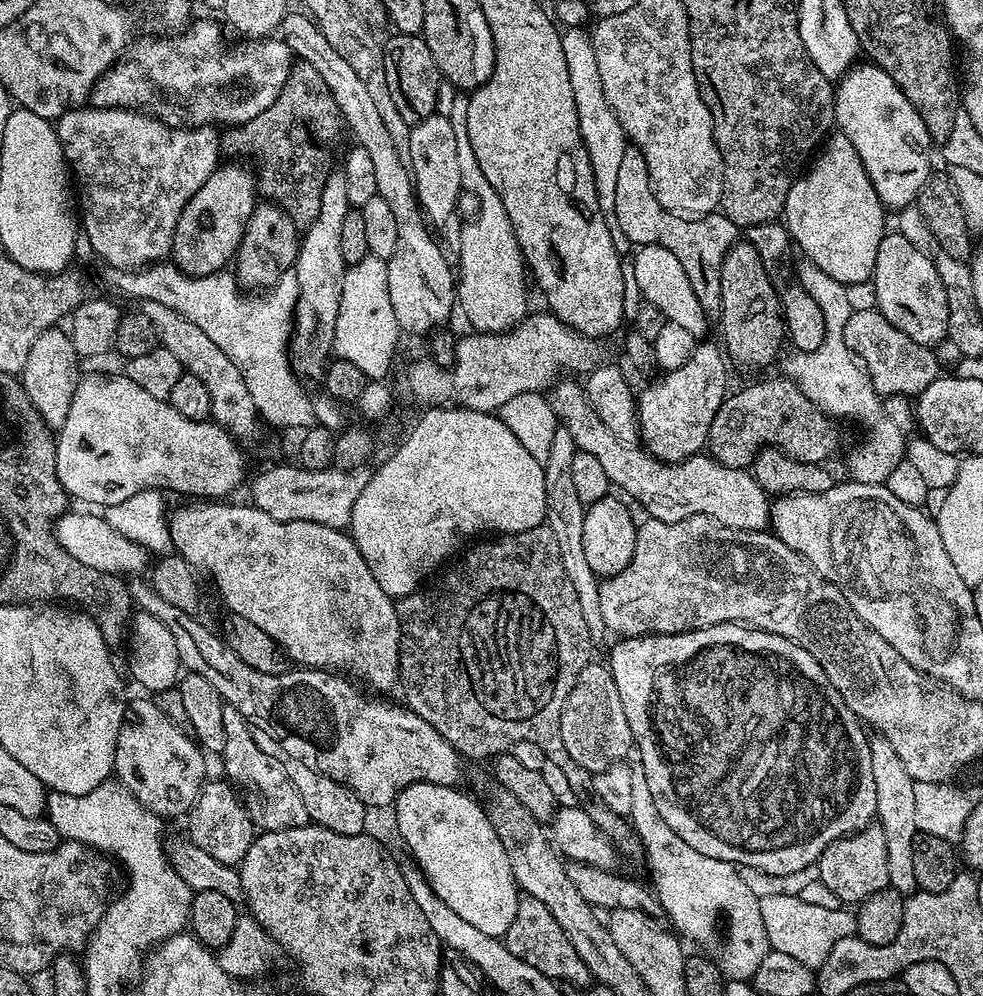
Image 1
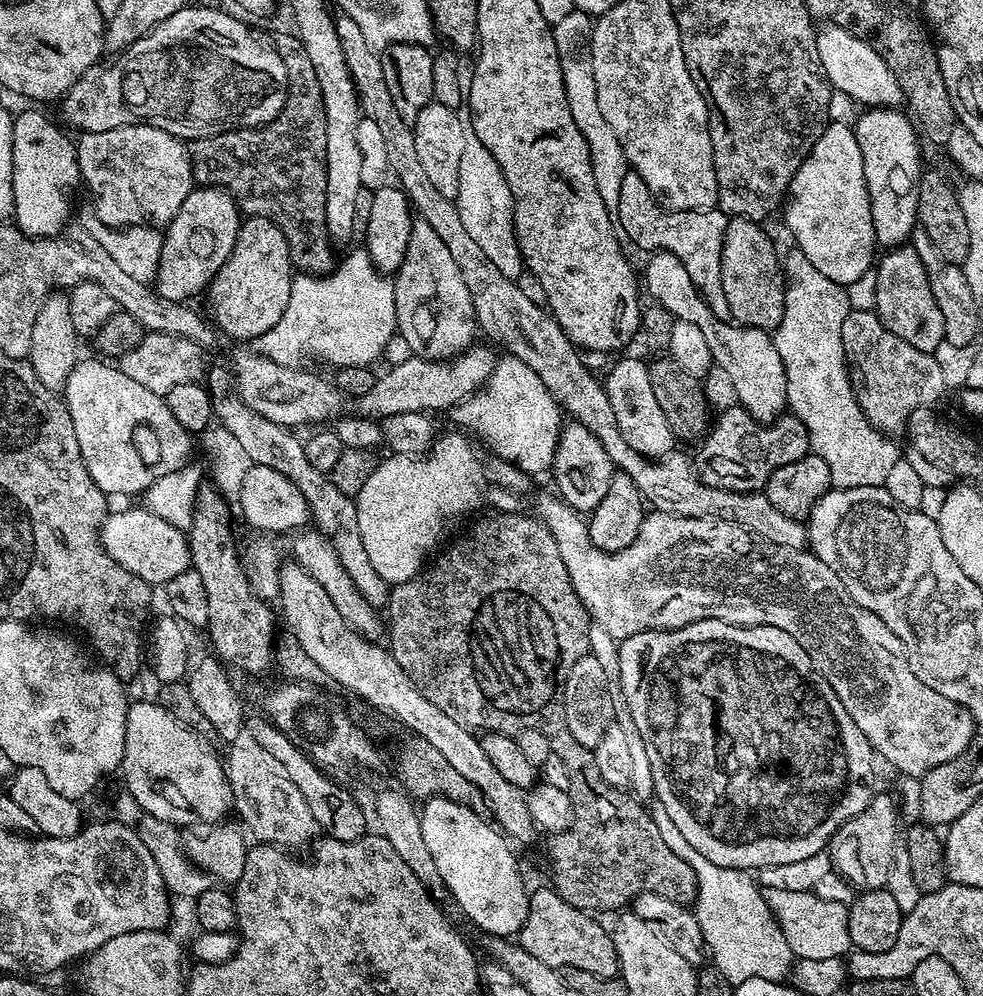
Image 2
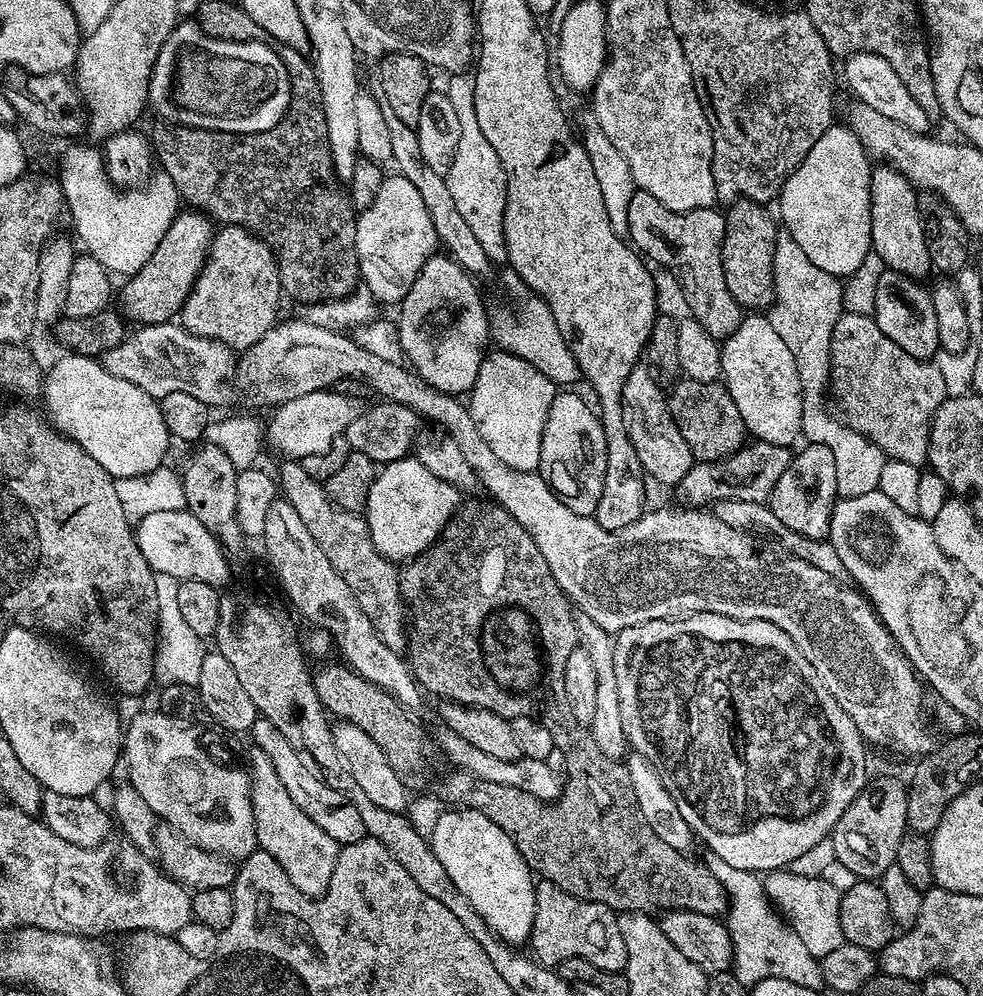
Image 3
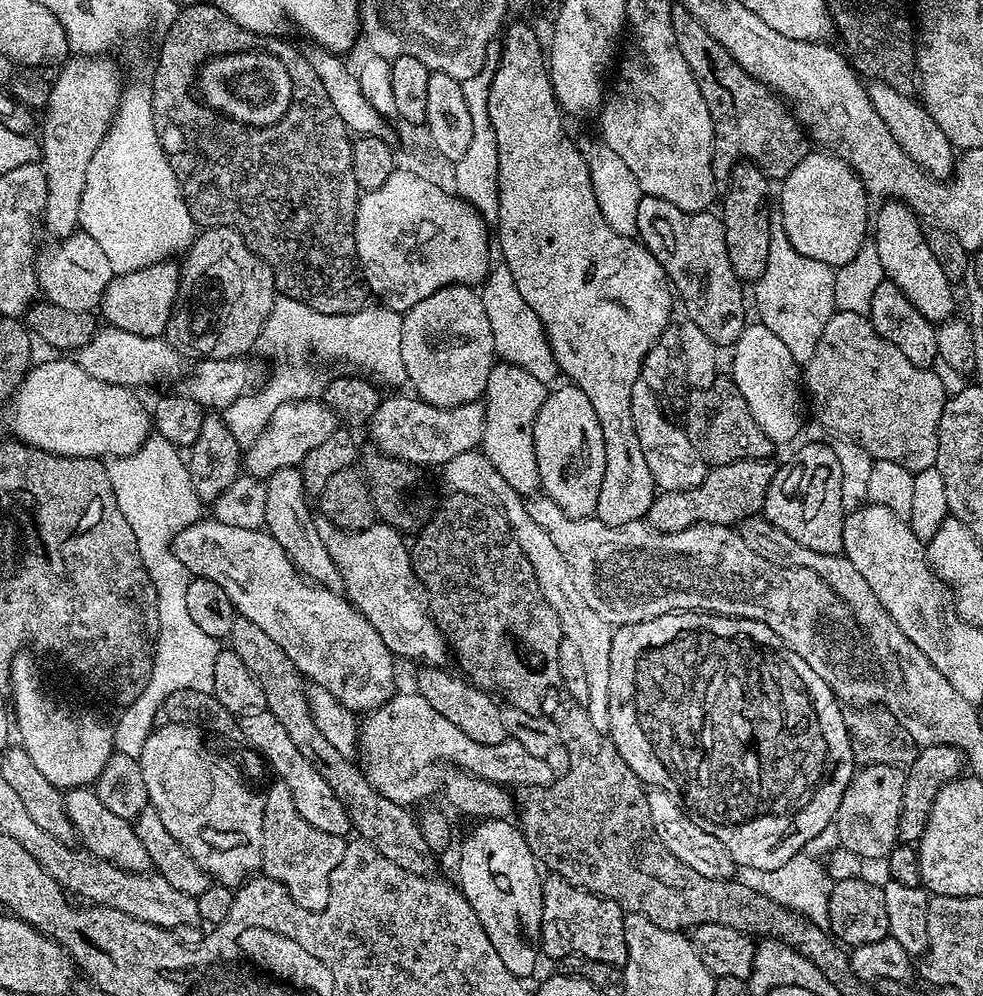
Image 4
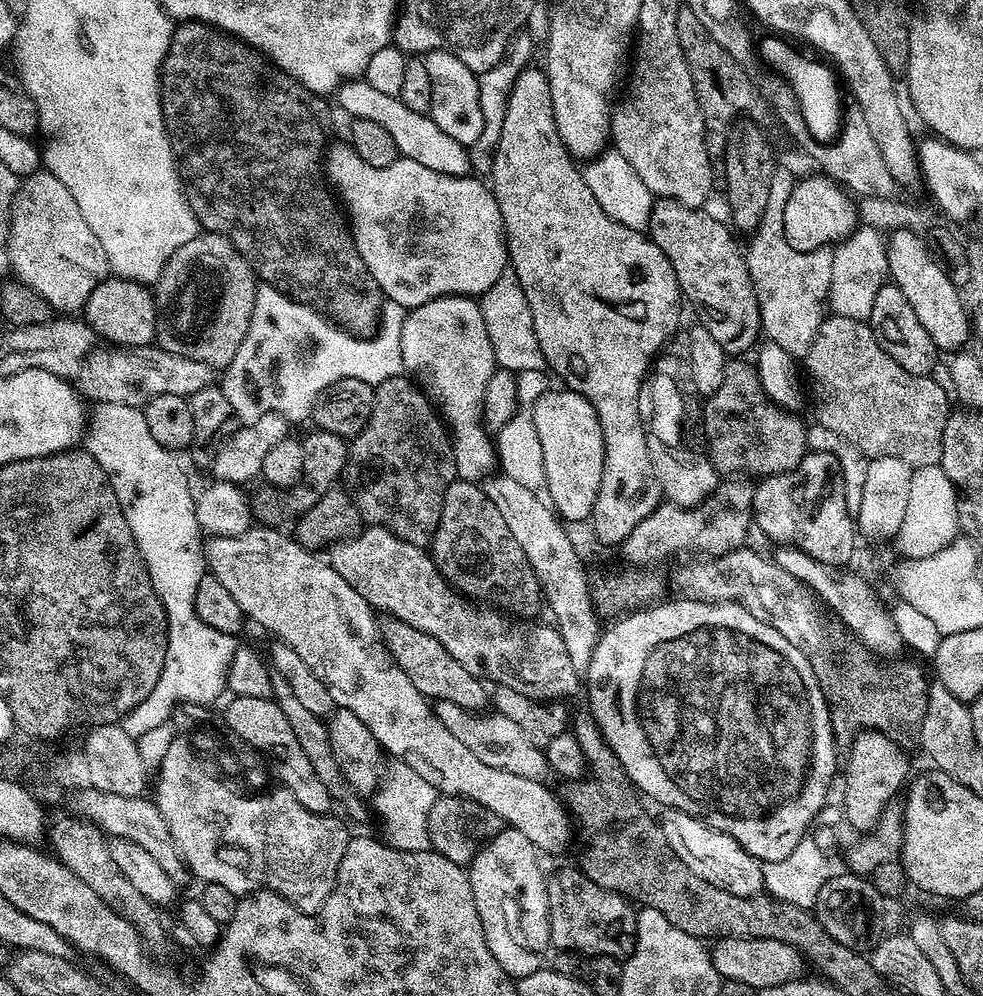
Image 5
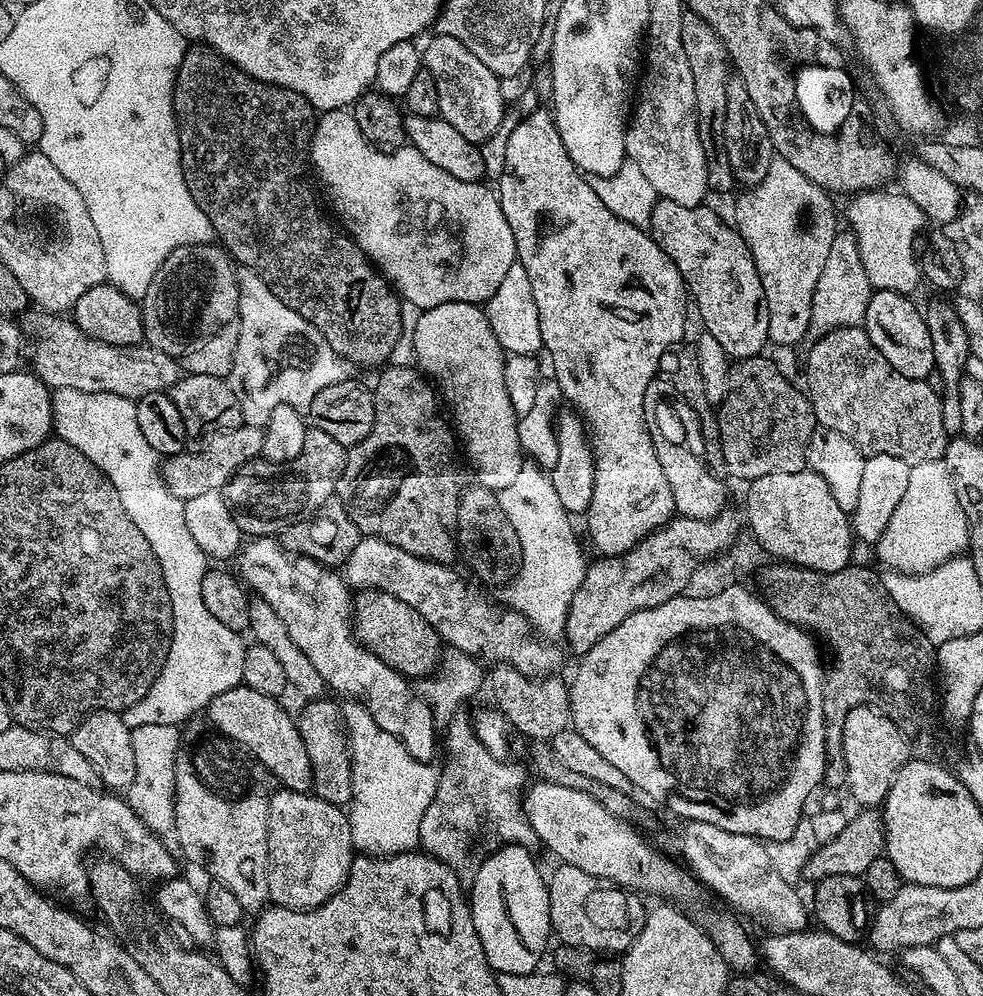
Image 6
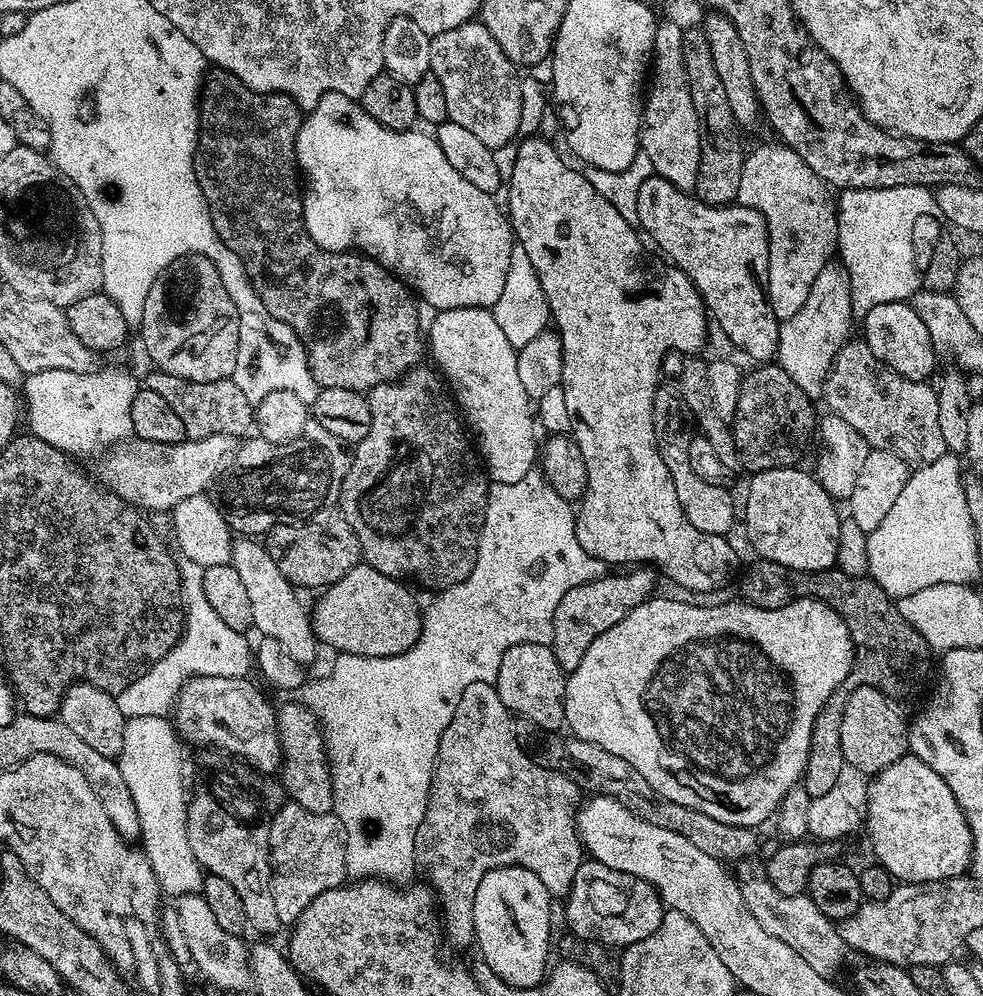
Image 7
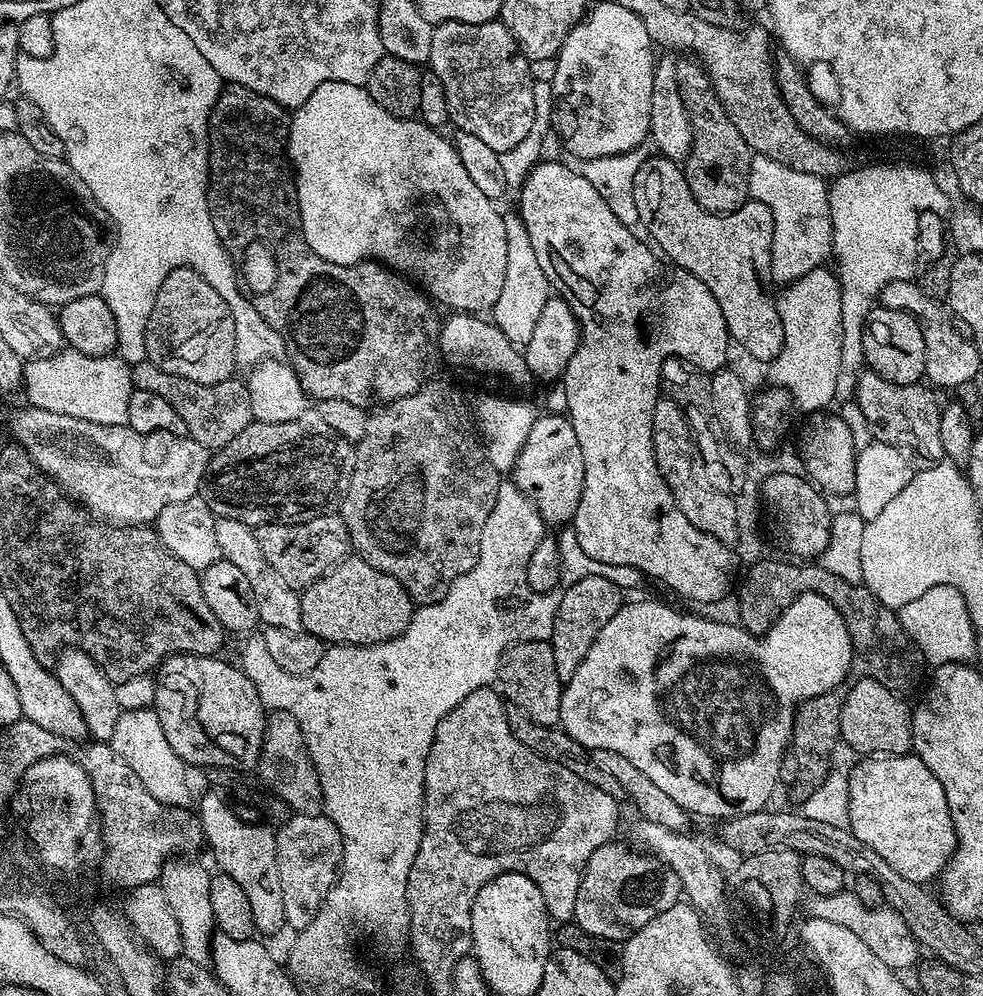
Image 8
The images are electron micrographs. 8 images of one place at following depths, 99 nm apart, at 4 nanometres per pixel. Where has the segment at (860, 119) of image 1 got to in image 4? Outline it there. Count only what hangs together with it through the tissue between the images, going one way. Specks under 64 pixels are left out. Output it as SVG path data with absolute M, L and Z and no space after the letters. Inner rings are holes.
M899 200L881 204L884 205L880 213L874 216L874 243L885 277L892 280L894 286L910 298L910 302L914 302L914 310L918 310L918 314L933 322L949 319L955 308L957 311L958 296L952 293L953 281L946 278L942 266L938 266L938 258L934 258L934 250L930 250L921 217Z

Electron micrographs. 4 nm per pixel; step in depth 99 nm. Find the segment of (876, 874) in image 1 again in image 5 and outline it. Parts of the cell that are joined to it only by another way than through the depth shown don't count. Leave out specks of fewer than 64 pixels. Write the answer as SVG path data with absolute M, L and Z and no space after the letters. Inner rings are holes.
M862 730L854 737L850 753L852 761L844 776L844 816L850 827L857 828L857 833L865 834L875 829L883 808L905 787L909 779L908 756L909 753L886 733Z

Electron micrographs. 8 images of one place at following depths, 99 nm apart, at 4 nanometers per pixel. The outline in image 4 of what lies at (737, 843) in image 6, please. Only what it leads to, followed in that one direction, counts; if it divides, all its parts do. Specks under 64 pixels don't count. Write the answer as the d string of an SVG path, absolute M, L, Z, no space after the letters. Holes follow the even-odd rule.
M658 787L649 789L647 793L650 818L654 824L655 833L676 858L681 859L686 866L697 871L698 874L705 875L706 878L728 880L735 875L736 865L730 858L729 851L714 834L710 834L698 820L689 814L675 793Z

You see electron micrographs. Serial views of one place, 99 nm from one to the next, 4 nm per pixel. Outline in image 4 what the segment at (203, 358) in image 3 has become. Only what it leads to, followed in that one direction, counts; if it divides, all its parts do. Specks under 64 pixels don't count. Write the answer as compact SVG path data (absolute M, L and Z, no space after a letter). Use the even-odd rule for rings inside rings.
M111 326L97 330L86 346L76 349L74 359L78 366L82 366L82 370L86 370L86 374L90 374L90 378L133 390L178 377L182 363L180 351L170 346L164 336L130 334L130 330L118 330Z

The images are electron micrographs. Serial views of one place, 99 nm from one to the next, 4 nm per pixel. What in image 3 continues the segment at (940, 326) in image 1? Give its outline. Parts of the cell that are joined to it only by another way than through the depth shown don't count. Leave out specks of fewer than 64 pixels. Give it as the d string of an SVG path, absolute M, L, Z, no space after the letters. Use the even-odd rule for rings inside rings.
M885 270L882 278L878 278L878 295L874 306L874 317L878 330L890 338L890 342L902 346L906 354L919 360L931 361L941 351L938 342L938 318L934 318L934 302L932 293L923 288L919 279L907 276L901 272Z

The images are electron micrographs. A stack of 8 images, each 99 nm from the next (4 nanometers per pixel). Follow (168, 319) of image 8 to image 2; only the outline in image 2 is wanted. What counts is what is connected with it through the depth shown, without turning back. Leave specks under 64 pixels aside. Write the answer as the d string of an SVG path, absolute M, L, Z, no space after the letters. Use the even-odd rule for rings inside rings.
M265 216L247 217L238 230L238 238L234 242L234 250L230 250L230 258L226 258L226 262L206 289L208 308L212 311L211 323L219 331L221 328L226 335L233 336L236 340L255 342L260 335L274 327L282 314L285 313L293 277L294 269L290 250L282 230L278 230L278 226Z

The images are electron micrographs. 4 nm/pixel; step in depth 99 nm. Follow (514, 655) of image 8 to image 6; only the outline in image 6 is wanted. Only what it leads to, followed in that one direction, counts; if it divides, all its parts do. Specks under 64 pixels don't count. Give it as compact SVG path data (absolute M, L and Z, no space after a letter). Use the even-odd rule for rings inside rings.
M498 664L491 669L490 688L495 707L508 721L513 729L528 736L529 741L546 740L551 742L554 734L570 727L572 711L570 710L569 685L557 678L533 678L514 670L511 664Z

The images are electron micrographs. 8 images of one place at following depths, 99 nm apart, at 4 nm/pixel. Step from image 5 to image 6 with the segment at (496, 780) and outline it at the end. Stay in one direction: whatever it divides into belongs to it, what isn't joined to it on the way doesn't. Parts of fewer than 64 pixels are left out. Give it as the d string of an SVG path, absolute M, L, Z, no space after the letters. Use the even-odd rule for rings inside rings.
M271 536L249 539L238 553L239 560L239 579L286 622L294 646L310 658L325 685L348 696L344 698L363 698L374 722L386 734L399 736L402 746L416 760L431 761L436 748L438 752L438 725L432 706L419 691L412 692L408 685L411 683L405 677L386 666L382 658L366 650L356 639L352 626L354 596L341 573L329 565L287 552L279 539ZM547 782L534 784L522 796L524 816L530 822L537 841L541 845L544 843L557 856L557 861L578 866L578 870L586 870L586 874L596 876L599 880L607 880L609 884L618 884L621 888L637 894L649 892L650 895L660 896L656 898L663 898L668 902L692 900L700 890L702 891L696 876L687 867L679 868L670 857L663 856L650 841L640 837L643 835L633 825L627 820L618 819L615 812L611 812L597 797L582 790L570 790L570 786L558 786Z

